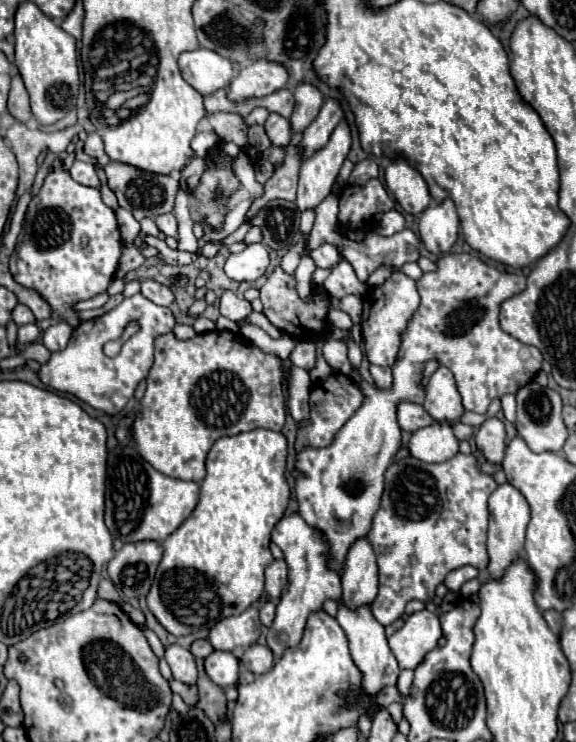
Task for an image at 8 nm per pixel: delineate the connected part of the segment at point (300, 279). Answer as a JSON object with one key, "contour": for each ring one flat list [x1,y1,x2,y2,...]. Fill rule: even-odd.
{"contour":[[310,255,301,258,300,263,295,271,296,289,302,299,308,299,311,294,311,277,314,273,314,261]]}

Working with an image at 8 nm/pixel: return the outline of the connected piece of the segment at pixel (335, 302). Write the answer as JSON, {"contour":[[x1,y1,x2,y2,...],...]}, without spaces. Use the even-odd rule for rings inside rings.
{"contour":[[356,295,350,297,342,297,342,299,330,299,330,309,342,309,346,311,354,323,360,323,360,315,362,315,362,299]]}

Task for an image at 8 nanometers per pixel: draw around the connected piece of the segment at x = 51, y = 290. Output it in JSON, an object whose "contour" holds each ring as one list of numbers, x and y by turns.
{"contour":[[56,159,38,195,28,205,26,221,18,235,16,251,10,257,10,273,14,281,28,289,38,291,50,303,52,317,62,317,76,327,80,321,76,317,76,311,72,311,72,303,78,299,90,299,106,291,106,287,114,279,120,253,122,253,122,241,120,241,114,211,102,203,98,189,78,185,70,177,70,173,62,167,62,159]]}

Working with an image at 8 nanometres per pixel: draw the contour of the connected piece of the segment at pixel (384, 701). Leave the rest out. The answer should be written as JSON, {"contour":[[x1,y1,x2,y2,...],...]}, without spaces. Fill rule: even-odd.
{"contour":[[386,687,386,689,382,689,382,693,376,697,376,701,378,701,382,707,388,707,392,701,404,705,406,697,398,691,398,687]]}

